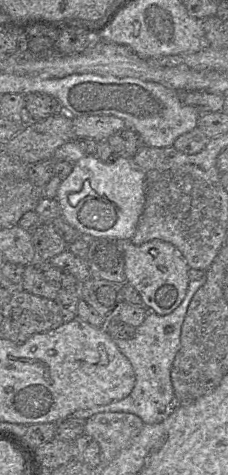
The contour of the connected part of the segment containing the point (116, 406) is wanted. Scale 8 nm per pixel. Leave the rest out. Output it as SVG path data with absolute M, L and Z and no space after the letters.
M206 276L197 280L190 280L184 299L170 314L158 315L154 312L148 312L142 324L136 327L136 333L133 338L126 340L113 339L115 345L129 360L134 370L135 385L131 393L121 400L106 405L77 410L69 417L87 420L100 412L128 412L140 417L145 424L155 424L163 421L174 406L171 367L180 348L182 324L192 297L205 281Z

